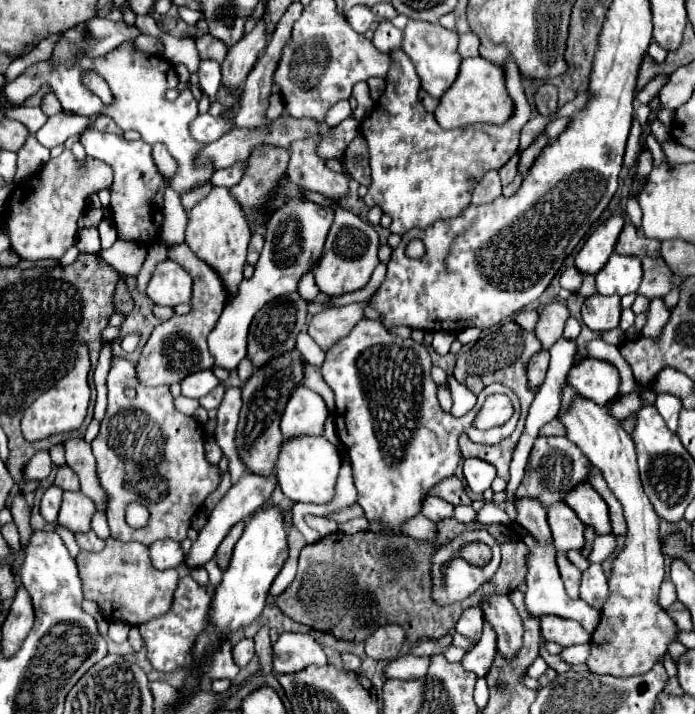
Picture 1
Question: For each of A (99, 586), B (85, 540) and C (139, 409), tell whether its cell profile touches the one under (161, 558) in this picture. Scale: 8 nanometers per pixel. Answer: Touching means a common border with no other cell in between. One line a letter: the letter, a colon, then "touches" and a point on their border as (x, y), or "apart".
A: touches (154, 566)
B: apart
C: touches (165, 538)

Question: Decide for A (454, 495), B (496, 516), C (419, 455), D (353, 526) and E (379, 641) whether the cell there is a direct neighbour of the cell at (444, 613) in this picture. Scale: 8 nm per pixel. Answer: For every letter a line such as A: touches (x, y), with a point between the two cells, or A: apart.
A: apart
B: touches (497, 523)
C: touches (391, 533)
D: touches (352, 533)
E: touches (385, 624)

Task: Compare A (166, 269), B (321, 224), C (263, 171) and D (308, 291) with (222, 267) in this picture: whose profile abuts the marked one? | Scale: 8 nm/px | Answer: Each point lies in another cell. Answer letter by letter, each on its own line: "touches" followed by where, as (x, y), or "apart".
A: apart
B: touches (236, 289)
C: touches (239, 203)
D: apart

